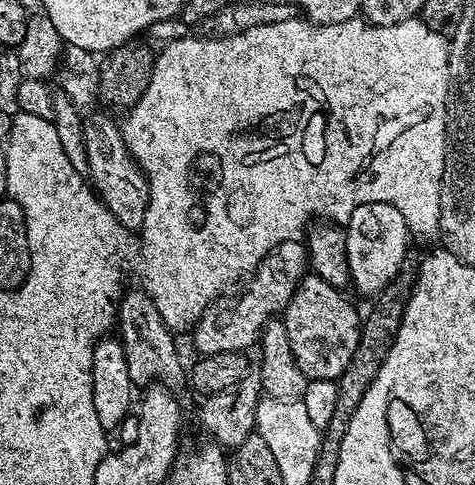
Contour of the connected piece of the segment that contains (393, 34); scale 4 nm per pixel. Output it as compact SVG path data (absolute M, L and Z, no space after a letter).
M298 17L255 25L253 29L238 35L228 35L223 40L194 35L187 36L185 43L177 39L159 51L159 57L153 60L151 81L143 97L139 97L135 106L128 108L126 115L129 116L123 119L127 149L149 181L149 204L143 225L139 228L140 286L153 298L159 316L173 333L188 332L194 328L204 311L233 287L232 283L240 284L253 274L261 259L280 242L300 240L313 220L345 225L359 205L386 203L403 213L403 221L409 226L410 236L429 239L440 232L441 177L447 146L449 88L445 81L445 71L449 67L449 58L445 56L445 43L441 43L437 35L429 35L419 17L382 27L376 27L361 17L342 23L318 24Z

